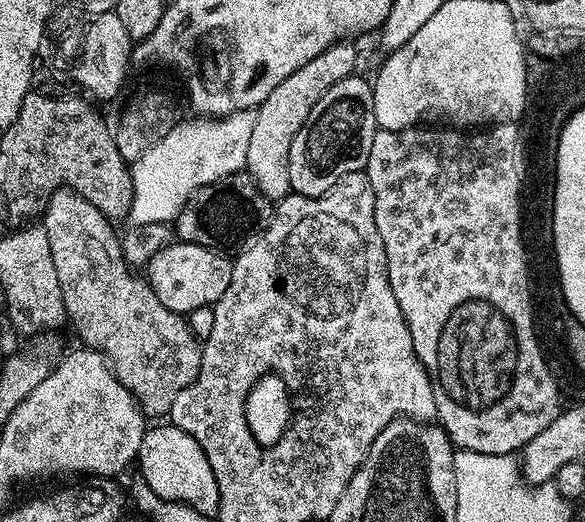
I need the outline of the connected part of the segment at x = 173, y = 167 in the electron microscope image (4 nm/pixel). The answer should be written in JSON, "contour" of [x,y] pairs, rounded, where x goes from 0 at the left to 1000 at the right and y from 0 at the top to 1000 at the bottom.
{"contour":[[[436,211],[403,213],[388,224],[338,220],[330,228],[333,232],[306,230],[274,274],[227,310],[229,372],[219,410],[224,433],[296,425],[337,362],[419,326],[424,272],[431,266],[431,241],[438,238]]]}

